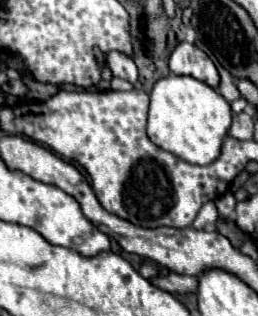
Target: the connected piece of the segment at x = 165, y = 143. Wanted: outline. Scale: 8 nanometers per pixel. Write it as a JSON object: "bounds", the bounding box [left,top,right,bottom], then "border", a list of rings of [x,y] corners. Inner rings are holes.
{"bounds":[148,75,232,165],"border":[[[168,75],[156,81],[150,93],[148,137],[158,147],[196,165],[208,165],[220,155],[220,145],[232,123],[230,103],[194,77]]]}

